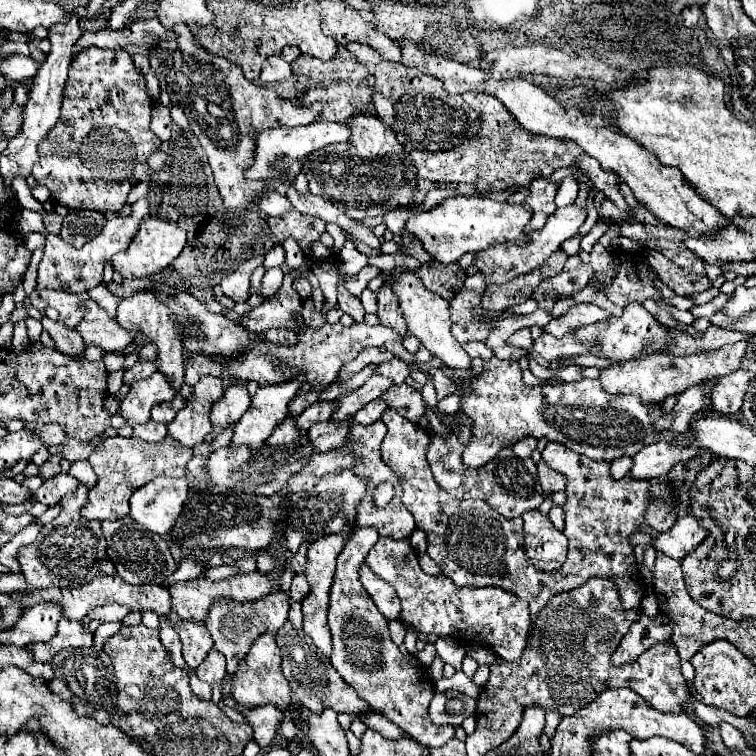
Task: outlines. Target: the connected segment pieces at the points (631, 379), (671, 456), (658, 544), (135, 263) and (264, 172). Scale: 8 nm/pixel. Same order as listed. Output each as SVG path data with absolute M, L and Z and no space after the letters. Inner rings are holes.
M747 340L727 344L719 350L703 350L699 354L687 354L687 356L669 356L669 354L649 354L641 356L637 360L629 362L617 362L609 366L607 370L601 370L599 380L603 382L603 388L609 394L639 394L643 402L663 402L667 396L677 396L683 390L703 384L709 378L721 378L731 372L735 372L745 356Z
M655 442L651 446L645 446L639 450L639 454L633 456L633 466L629 470L631 478L655 478L665 476L677 462L687 460L695 456L699 448L679 450L679 446L667 446L665 442Z
M685 514L685 516L677 518L677 522L673 524L671 530L651 536L647 546L651 546L657 552L665 552L669 558L681 560L691 550L695 550L695 546L701 544L705 534L707 534L707 530L703 530L697 524L697 520L691 518L691 514Z
M149 216L141 222L129 248L121 254L115 254L111 264L113 264L113 270L119 272L123 278L145 278L145 276L157 274L163 268L167 268L181 254L183 246L185 246L185 230L183 228L179 228L177 224L171 224L171 222L165 222L161 218Z
M311 122L307 126L297 126L297 128L275 128L275 130L265 130L261 134L255 134L257 142L257 160L247 170L247 178L251 180L261 180L261 178L277 178L281 176L297 158L311 154L315 150L321 150L329 144L339 144L339 142L349 142L351 138L351 128L347 122Z

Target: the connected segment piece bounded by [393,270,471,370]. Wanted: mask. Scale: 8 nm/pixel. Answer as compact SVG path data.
M403 272L399 278L395 278L393 282L393 290L399 298L399 306L403 310L405 322L407 322L407 332L417 336L421 340L421 344L431 350L431 354L435 358L439 358L447 368L453 370L471 370L471 358L469 354L461 348L461 344L453 338L451 334L451 312L449 312L449 302L439 298L437 294L429 292L419 278L415 278L413 272Z

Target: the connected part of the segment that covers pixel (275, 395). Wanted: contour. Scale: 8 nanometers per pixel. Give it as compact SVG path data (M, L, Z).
M299 372L293 380L261 386L251 398L251 408L237 422L231 446L245 444L251 448L259 448L265 438L269 438L269 434L277 428L277 424L289 414L287 406L295 398L301 384L303 372Z

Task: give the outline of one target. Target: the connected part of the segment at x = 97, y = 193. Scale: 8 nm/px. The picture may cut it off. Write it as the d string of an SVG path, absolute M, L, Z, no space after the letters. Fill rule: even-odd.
M87 48L79 52L69 66L69 80L61 104L61 118L55 128L39 144L39 164L33 176L51 192L51 200L73 210L119 212L127 194L139 180L149 180L155 170L147 164L147 156L159 152L161 140L149 130L151 98L145 88L143 74L137 72L131 54L125 50Z

